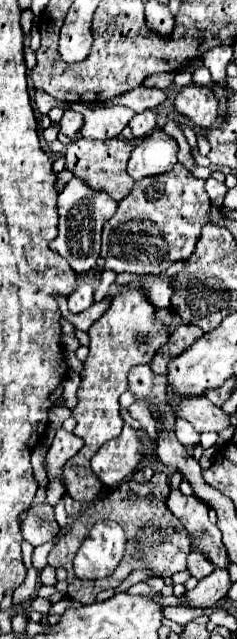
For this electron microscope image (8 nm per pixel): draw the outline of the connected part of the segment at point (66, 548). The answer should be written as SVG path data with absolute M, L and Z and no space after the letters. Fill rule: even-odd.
M157 472L149 482L145 484L135 484L135 482L125 482L125 488L129 492L135 492L137 496L119 496L117 490L105 494L103 498L99 498L97 502L89 504L87 508L83 508L77 516L73 516L73 524L69 526L67 534L59 538L59 542L53 546L53 550L49 552L49 566L63 566L67 570L67 582L69 582L69 598L77 600L81 604L93 604L97 594L101 590L109 590L109 588L117 588L133 570L139 568L147 568L153 570L159 576L173 576L175 572L183 572L187 570L187 556L191 552L191 534L183 528L181 522L177 522L177 518L173 518L173 514L169 512L167 504L161 500L167 500L169 496L169 480L163 472ZM143 494L143 496L139 496ZM161 498L161 500L157 500ZM93 512L101 512L103 518L111 518L115 520L127 536L127 544L125 544L125 556L121 558L119 566L115 568L115 572L109 578L101 578L101 580L79 580L73 572L73 558L75 552L79 550L79 520L89 520L89 516Z

